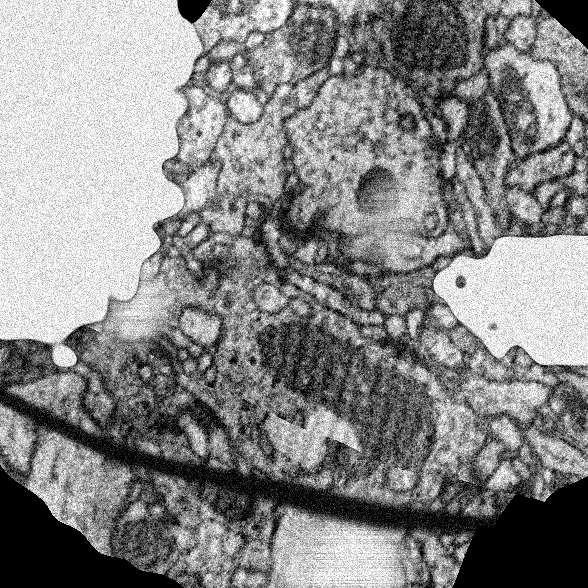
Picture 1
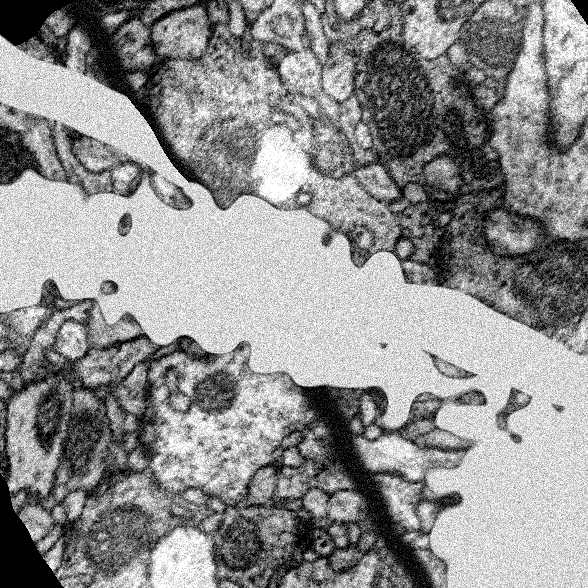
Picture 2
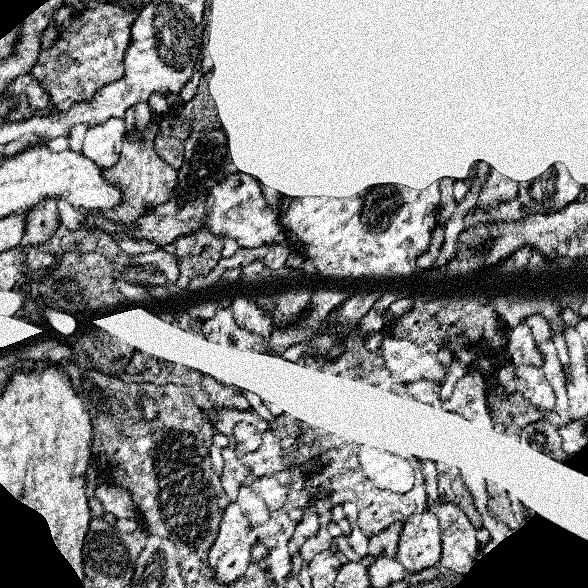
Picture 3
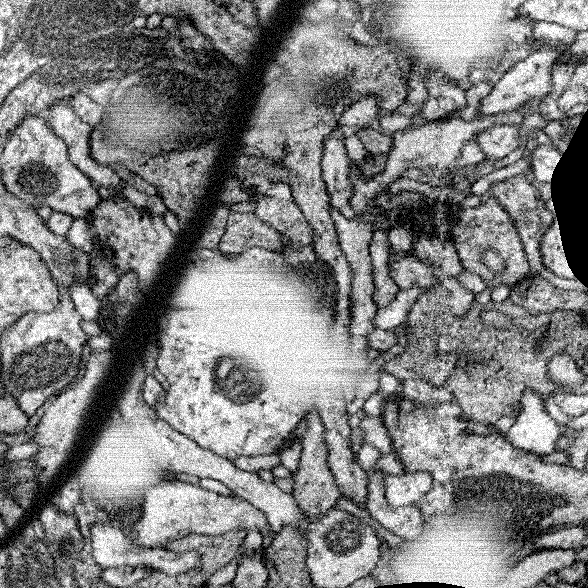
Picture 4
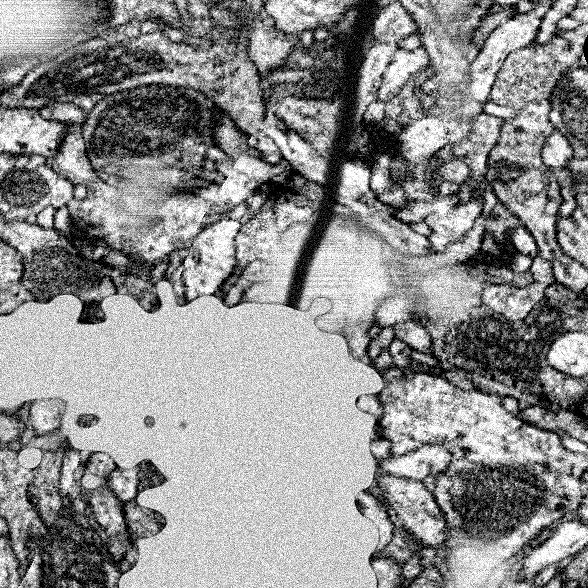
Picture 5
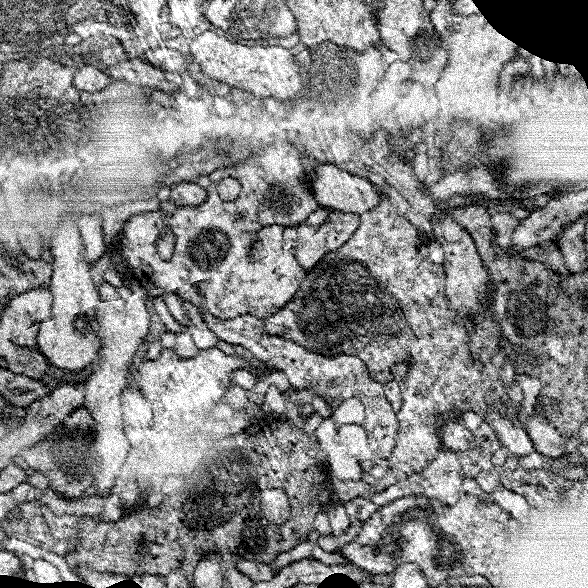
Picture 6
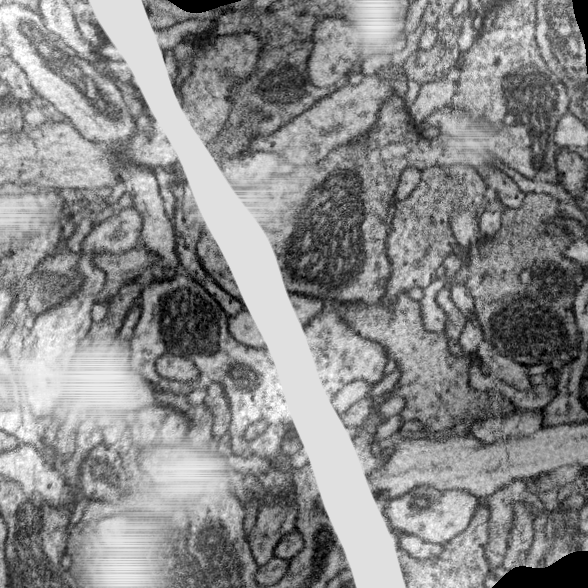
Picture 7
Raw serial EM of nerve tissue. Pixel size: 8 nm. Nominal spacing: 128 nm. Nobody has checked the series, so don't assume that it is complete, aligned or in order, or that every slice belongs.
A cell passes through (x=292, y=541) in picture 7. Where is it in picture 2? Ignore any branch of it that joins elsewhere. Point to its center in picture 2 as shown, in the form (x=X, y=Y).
(x=33, y=523)

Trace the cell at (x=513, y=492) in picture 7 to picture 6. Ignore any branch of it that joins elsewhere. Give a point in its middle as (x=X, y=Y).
(x=16, y=390)

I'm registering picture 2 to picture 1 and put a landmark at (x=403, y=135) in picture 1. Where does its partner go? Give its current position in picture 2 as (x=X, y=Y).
(x=171, y=446)

